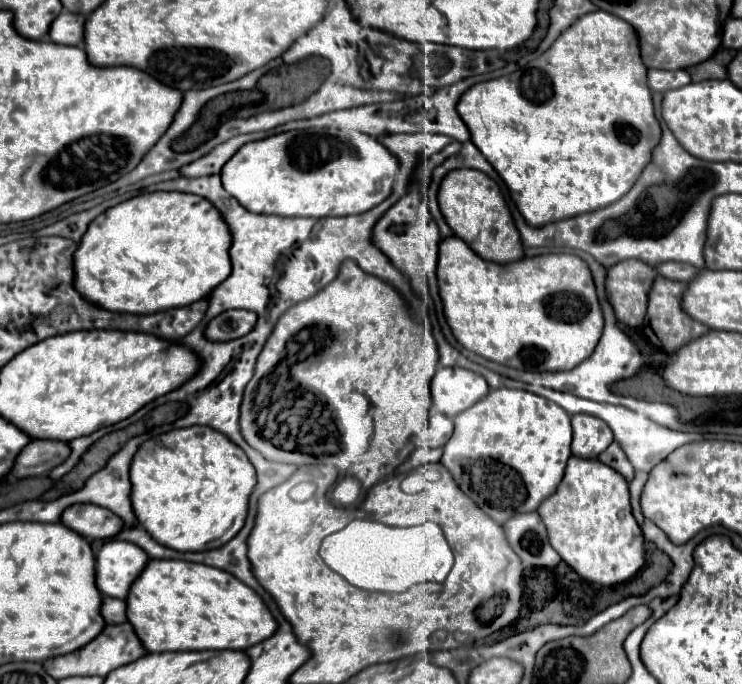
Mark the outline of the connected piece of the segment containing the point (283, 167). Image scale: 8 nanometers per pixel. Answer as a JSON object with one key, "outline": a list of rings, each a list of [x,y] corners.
{"outline":[[[305,129],[271,135],[261,141],[243,145],[223,167],[221,181],[245,209],[265,215],[281,217],[343,217],[353,213],[365,213],[379,205],[393,191],[395,177],[399,173],[397,157],[381,145],[375,137],[361,131],[329,131],[329,129]]]}

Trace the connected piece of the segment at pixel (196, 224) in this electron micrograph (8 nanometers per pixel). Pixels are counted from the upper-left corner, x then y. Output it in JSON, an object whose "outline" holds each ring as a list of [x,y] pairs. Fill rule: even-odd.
{"outline":[[[177,191],[143,193],[101,213],[87,229],[75,255],[77,289],[109,311],[147,315],[195,303],[231,275],[231,231],[221,211],[205,197]]]}

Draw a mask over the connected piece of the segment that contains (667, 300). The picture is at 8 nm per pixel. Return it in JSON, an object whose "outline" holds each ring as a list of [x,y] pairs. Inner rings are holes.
{"outline":[[[659,277],[657,283],[653,283],[653,291],[649,291],[649,309],[647,309],[647,315],[645,315],[645,325],[649,325],[651,331],[655,333],[655,341],[651,341],[651,343],[657,345],[657,347],[661,347],[669,355],[673,355],[673,351],[677,351],[679,347],[687,345],[689,341],[699,339],[701,335],[705,335],[705,333],[711,331],[711,327],[707,327],[707,325],[697,323],[695,319],[691,319],[683,311],[683,307],[679,305],[681,303],[679,299],[683,297],[685,287],[687,287],[687,283]],[[679,307],[681,307],[681,313],[679,313]]]}

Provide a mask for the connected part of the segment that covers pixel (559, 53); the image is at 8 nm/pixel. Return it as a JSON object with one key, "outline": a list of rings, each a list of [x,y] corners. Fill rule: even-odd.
{"outline":[[[593,11],[593,13],[577,19],[577,23],[573,23],[573,27],[569,27],[569,31],[563,31],[561,37],[553,43],[553,47],[543,57],[535,59],[527,71],[517,71],[517,73],[511,73],[511,75],[505,75],[499,79],[491,79],[491,81],[473,85],[461,97],[457,111],[471,131],[471,141],[485,155],[485,159],[495,167],[495,171],[503,177],[513,201],[517,203],[517,209],[521,211],[525,221],[533,227],[543,227],[547,223],[575,217],[581,213],[589,213],[589,211],[595,211],[595,209],[601,209],[601,207],[607,207],[607,205],[619,201],[621,195],[625,195],[635,185],[635,181],[639,179],[645,165],[651,163],[651,151],[661,141],[661,125],[655,117],[651,89],[647,87],[647,67],[643,65],[641,53],[639,53],[639,35],[627,21],[615,17],[607,11]]]}

